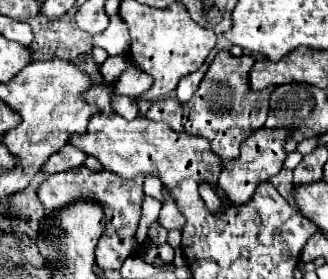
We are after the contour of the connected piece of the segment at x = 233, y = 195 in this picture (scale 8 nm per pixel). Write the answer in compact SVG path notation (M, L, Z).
M260 128L260 130L254 130L248 136L248 140L242 142L240 156L222 164L222 172L220 172L218 186L216 186L218 190L222 190L222 196L208 182L200 184L200 196L206 202L208 210L218 214L226 206L240 206L240 204L244 204L252 198L258 184L262 184L262 182L270 180L272 176L276 176L282 170L282 162L286 158L284 140L288 138L288 134L290 134L288 128Z

